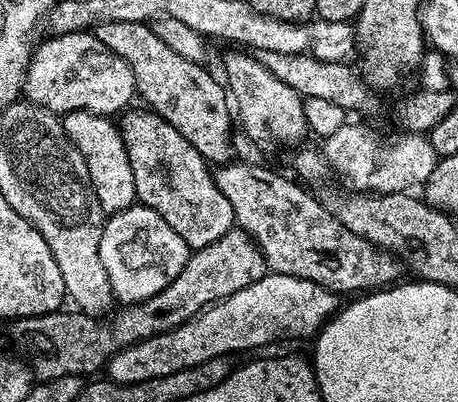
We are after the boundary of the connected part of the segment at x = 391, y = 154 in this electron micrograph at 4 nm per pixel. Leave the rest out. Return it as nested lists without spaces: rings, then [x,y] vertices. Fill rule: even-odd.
[[[345,123],[338,131],[323,138],[322,152],[333,174],[341,173],[349,190],[369,193],[403,193],[423,187],[434,175],[438,160],[432,144],[423,133],[399,134],[397,141],[383,141],[364,125]]]

